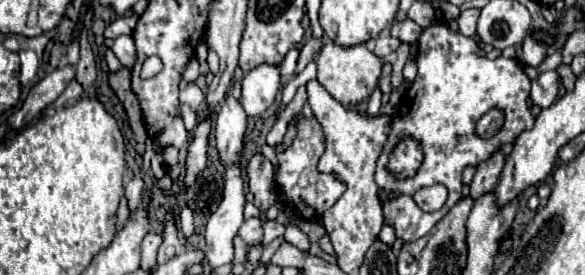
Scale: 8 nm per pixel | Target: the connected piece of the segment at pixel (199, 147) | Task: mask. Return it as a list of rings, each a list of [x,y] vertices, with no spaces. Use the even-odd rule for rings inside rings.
[[[201,121],[195,129],[195,137],[189,143],[189,155],[187,155],[187,175],[183,185],[189,187],[195,183],[197,175],[205,169],[207,165],[207,137],[209,137],[209,129],[211,123],[209,121]]]

